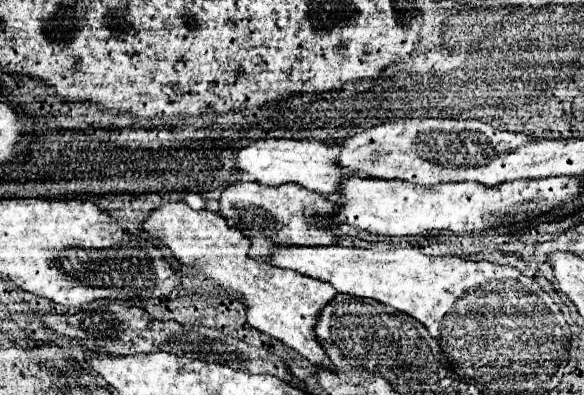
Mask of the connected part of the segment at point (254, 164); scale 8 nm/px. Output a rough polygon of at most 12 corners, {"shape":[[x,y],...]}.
{"shape":[[260,138],[234,150],[258,184],[338,192],[338,146]]}

